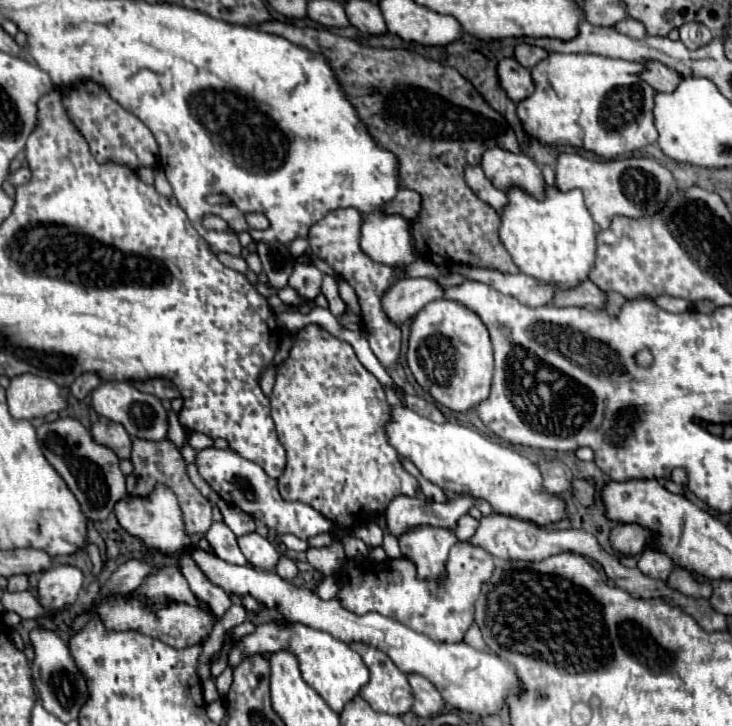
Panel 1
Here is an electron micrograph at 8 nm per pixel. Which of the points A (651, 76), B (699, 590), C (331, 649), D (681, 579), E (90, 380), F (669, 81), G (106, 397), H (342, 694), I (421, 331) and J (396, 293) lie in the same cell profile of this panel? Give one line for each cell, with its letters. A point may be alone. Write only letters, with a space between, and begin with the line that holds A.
A F
B D
C H
E
G
I
J

